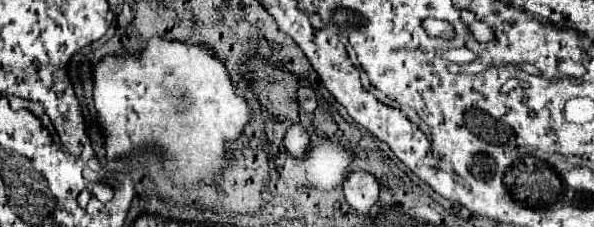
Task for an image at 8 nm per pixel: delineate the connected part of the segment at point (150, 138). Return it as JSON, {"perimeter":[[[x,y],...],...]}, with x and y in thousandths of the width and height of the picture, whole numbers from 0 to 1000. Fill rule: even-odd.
{"perimeter":[[[256,167],[236,247],[205,238],[158,282],[158,449],[178,581],[182,696],[199,696],[202,678],[219,670],[222,643],[236,634],[276,643],[276,731],[300,819],[340,802],[347,775],[370,784],[387,714],[377,652],[380,617],[394,617],[421,537],[418,449],[394,414],[394,379],[377,282],[360,256],[350,211],[283,185],[276,167]]]}

